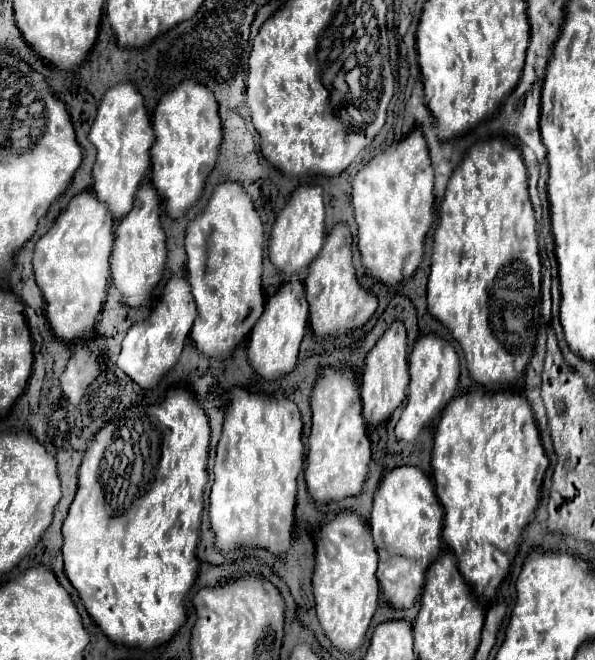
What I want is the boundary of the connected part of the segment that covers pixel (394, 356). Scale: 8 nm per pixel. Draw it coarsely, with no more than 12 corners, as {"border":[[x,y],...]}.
{"border":[[393,322],[365,358],[363,418],[387,422],[409,384],[407,334]]}

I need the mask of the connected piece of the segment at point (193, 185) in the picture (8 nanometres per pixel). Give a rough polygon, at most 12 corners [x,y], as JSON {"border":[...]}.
{"border":[[181,82],[153,114],[151,182],[177,218],[221,144],[219,104]]}

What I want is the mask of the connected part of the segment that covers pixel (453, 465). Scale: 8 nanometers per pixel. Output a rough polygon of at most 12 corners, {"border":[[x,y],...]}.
{"border":[[467,392],[433,438],[443,540],[495,598],[549,458],[519,394]]}

